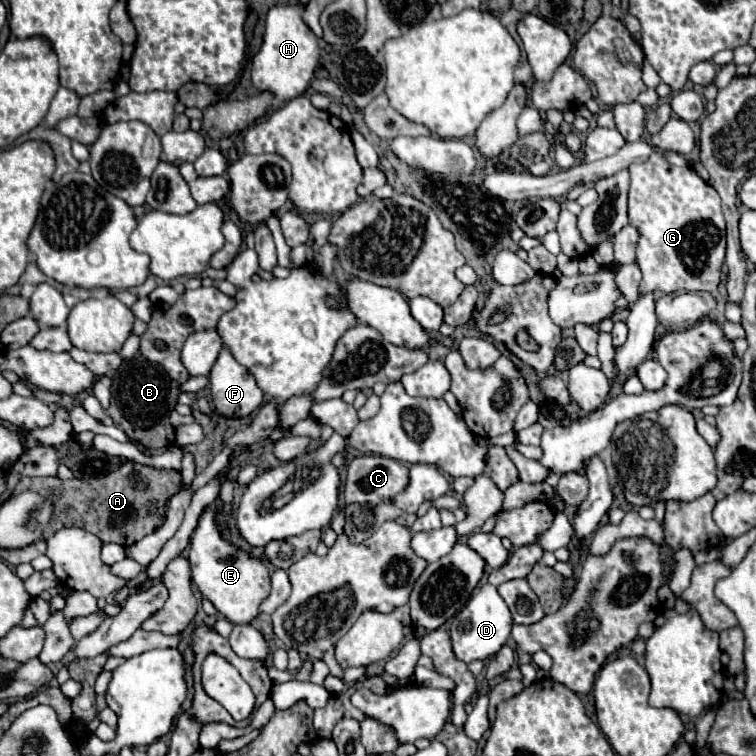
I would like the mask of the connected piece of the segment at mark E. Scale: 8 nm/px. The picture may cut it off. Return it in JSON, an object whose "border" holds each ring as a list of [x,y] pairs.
{"border":[[[217,503],[207,505],[199,515],[199,523],[191,535],[189,563],[193,571],[193,583],[199,587],[203,597],[207,597],[231,623],[251,623],[259,615],[259,605],[269,595],[269,569],[259,557],[253,557],[251,553],[223,539],[215,511]]]}

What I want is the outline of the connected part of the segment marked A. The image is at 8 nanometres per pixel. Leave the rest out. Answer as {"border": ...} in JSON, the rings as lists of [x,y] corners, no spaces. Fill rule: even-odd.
{"border":[[[125,461],[115,473],[101,479],[69,479],[57,483],[51,489],[51,501],[55,507],[53,519],[47,527],[47,533],[53,533],[61,527],[83,527],[85,531],[95,533],[103,543],[119,543],[129,547],[153,533],[163,519],[163,503],[181,489],[181,473],[173,469],[155,469],[135,461]],[[151,501],[159,503],[159,517],[149,517],[147,505]]]}

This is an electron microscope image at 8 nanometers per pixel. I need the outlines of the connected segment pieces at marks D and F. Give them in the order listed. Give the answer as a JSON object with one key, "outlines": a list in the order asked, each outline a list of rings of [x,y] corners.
{"outlines":[[[[485,583],[473,593],[467,605],[451,619],[449,635],[453,641],[453,651],[465,663],[471,663],[475,659],[485,661],[493,657],[507,643],[511,635],[511,627],[513,627],[513,617],[509,613],[509,607],[505,605],[503,597],[497,593],[497,587]]],[[[225,347],[221,349],[221,353],[209,373],[209,389],[213,395],[215,413],[223,415],[223,417],[245,417],[263,403],[263,391],[257,387],[255,377],[249,373],[249,369],[239,365],[235,361],[233,353],[229,353],[229,349],[225,349]]]]}

